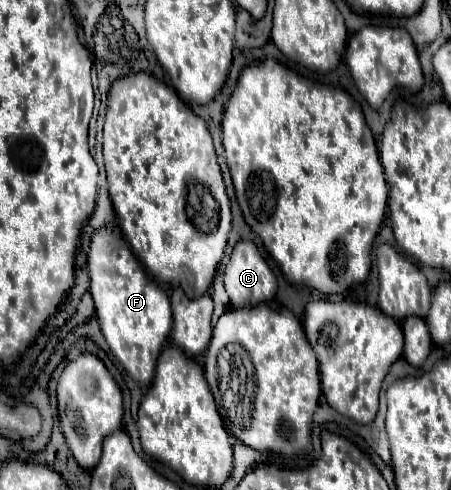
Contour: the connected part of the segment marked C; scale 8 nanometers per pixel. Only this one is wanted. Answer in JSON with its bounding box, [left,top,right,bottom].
[223,240,277,308]

